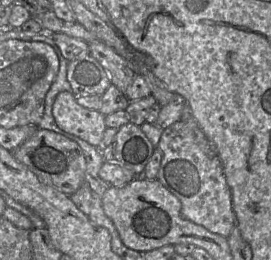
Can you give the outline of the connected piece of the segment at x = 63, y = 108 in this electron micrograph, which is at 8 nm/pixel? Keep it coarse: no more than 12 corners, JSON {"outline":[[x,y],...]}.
{"outline":[[71,91],[52,113],[63,131],[100,147],[107,126],[99,110]]}

